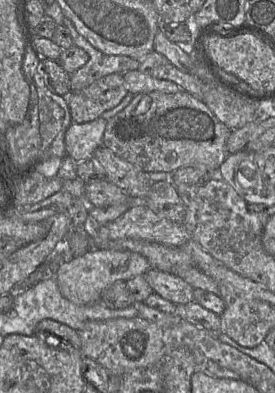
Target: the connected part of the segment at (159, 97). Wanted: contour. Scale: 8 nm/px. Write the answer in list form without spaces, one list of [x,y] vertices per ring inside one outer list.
[[[183,90],[175,93],[154,91],[133,94],[130,103],[107,120],[103,145],[145,173],[171,174],[186,166],[205,166],[217,174],[228,155],[226,142],[230,133],[231,129],[222,123],[202,100],[188,92]]]

